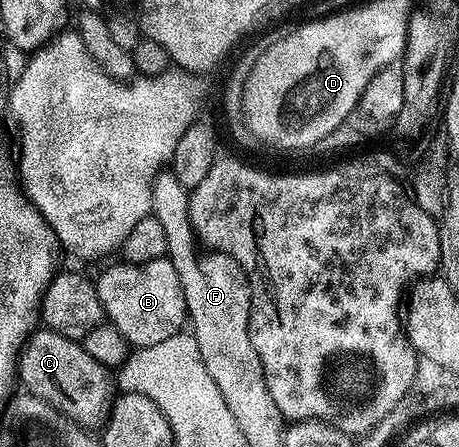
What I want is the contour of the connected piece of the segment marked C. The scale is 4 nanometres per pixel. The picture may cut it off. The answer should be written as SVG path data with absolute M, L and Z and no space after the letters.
M43 326L32 332L31 337L23 345L17 357L17 380L23 384L30 395L41 398L49 406L53 406L57 411L67 416L75 424L80 424L82 428L88 430L102 429L107 423L111 413L111 405L117 395L116 385L113 383L112 373L97 358L92 358L83 349L82 343L78 340L70 340L61 334L51 331L50 328Z

